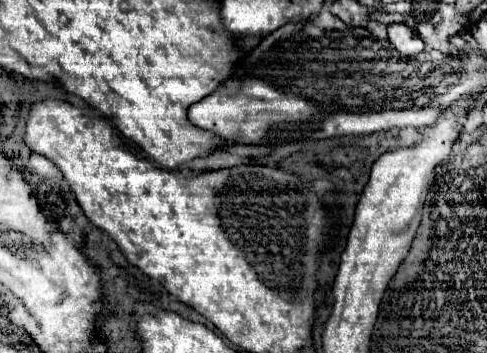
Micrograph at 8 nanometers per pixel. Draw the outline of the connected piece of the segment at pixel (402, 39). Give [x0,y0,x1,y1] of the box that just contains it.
[387,23,425,55]

